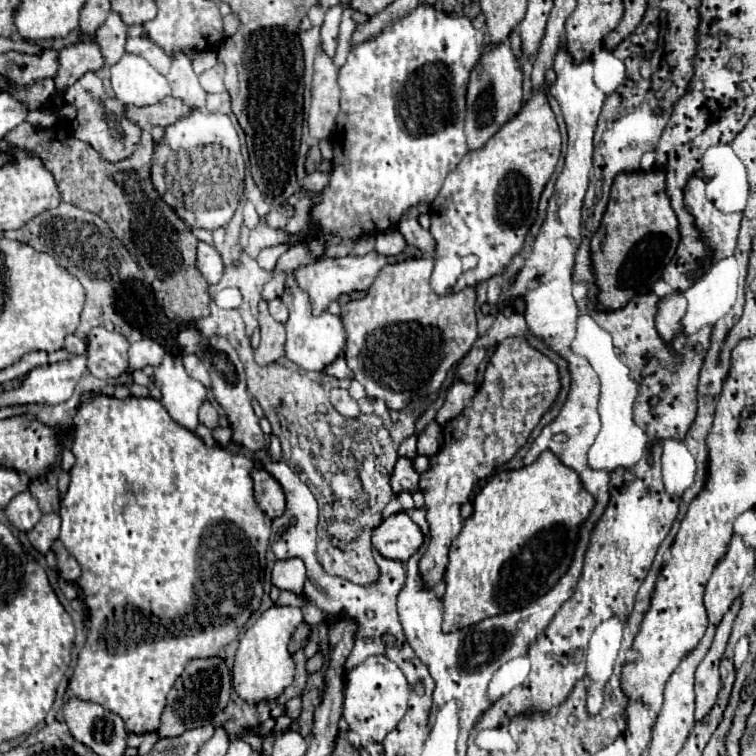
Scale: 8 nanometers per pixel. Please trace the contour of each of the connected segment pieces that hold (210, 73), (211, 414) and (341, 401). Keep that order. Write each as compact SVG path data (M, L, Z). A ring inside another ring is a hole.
M216 67L204 71L200 77L198 77L202 89L206 93L222 93L224 91L224 81L222 79L216 79Z
M204 401L204 403L200 405L199 422L202 423L202 425L206 425L208 429L218 427L218 413L216 413L216 409L212 407L210 401Z
M334 387L330 391L330 403L336 407L336 411L340 411L340 415L344 417L358 417L360 415L360 407L356 403L354 397L350 397L350 393L346 389Z

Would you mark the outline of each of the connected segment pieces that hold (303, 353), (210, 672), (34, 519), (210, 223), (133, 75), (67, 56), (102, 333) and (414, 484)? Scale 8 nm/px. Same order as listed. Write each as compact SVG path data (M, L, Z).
M294 269L286 271L286 283L284 283L284 293L282 293L282 301L288 307L288 321L286 321L286 349L284 349L284 357L290 359L292 363L296 363L298 367L306 369L306 371L322 371L326 365L330 365L336 357L340 357L344 353L346 347L346 331L342 327L342 319L338 315L332 315L328 311L314 315L312 313L312 303L306 291L302 291L296 283L296 275Z
M210 657L210 659L194 659L188 663L180 679L176 679L174 687L168 693L164 713L160 717L160 727L158 727L158 737L178 737L188 729L202 727L208 723L218 711L226 707L230 701L232 693L232 679L230 673L220 657Z
M24 491L24 493L16 495L12 499L12 503L8 503L4 513L6 513L8 521L20 531L30 531L42 517L38 501L30 495L30 491Z
M192 109L188 115L178 117L174 123L164 127L164 137L158 141L152 153L152 169L150 179L160 193L160 197L174 209L174 213L188 225L188 227L202 227L202 229L218 229L228 223L238 207L238 201L244 193L244 161L240 153L238 133L224 113L210 113L202 109Z
M124 53L110 69L110 83L116 99L146 107L170 95L170 83L144 57Z
M82 41L64 47L58 53L56 61L58 61L58 73L54 77L54 83L56 89L60 91L76 83L76 79L80 79L84 73L98 71L104 65L104 57L94 41Z
M94 327L86 343L88 371L98 379L116 379L128 369L130 343L116 331Z
M400 457L394 465L392 475L390 475L390 487L394 493L400 493L400 491L414 493L414 491L418 491L418 477L420 475L412 467L412 461Z

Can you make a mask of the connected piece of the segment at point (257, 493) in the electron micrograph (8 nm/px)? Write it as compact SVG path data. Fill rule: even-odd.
M260 465L252 469L252 479L254 479L254 497L256 497L258 507L270 519L280 517L286 507L286 497L284 497L280 483Z

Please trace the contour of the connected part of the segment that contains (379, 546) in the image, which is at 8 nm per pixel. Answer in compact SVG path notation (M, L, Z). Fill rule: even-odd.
M404 511L382 519L382 523L372 531L374 549L386 559L402 563L418 551L422 541L422 531Z

